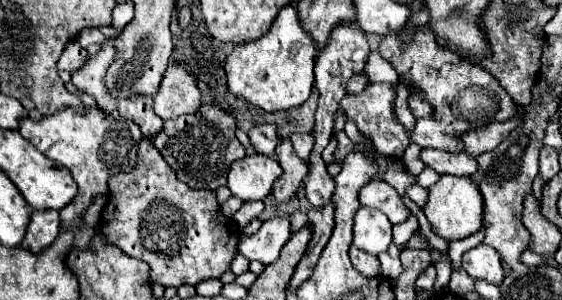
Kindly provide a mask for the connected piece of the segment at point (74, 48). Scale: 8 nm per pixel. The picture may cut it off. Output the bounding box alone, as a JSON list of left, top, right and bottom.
[57,41,87,71]

